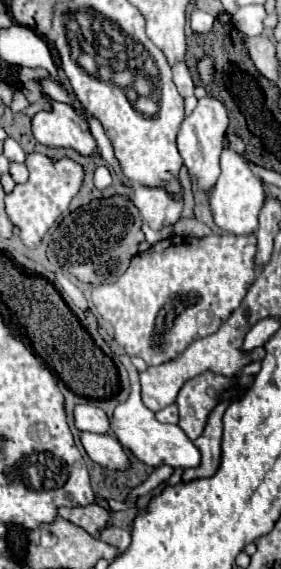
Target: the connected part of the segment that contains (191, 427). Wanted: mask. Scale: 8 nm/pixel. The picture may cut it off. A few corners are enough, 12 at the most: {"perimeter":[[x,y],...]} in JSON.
{"perimeter":[[204,373],[176,397],[178,427],[194,441],[234,379]]}

